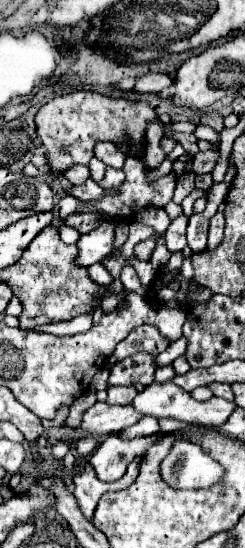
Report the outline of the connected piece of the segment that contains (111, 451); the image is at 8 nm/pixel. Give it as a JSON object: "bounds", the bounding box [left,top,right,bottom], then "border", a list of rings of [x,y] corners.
{"bounds":[90,433,162,482],"border":[[[159,433],[136,438],[136,440],[120,440],[118,436],[108,436],[92,454],[90,464],[94,466],[100,480],[114,482],[124,476],[128,464],[136,456],[144,456],[152,444],[156,444],[161,439],[162,435]]]}

